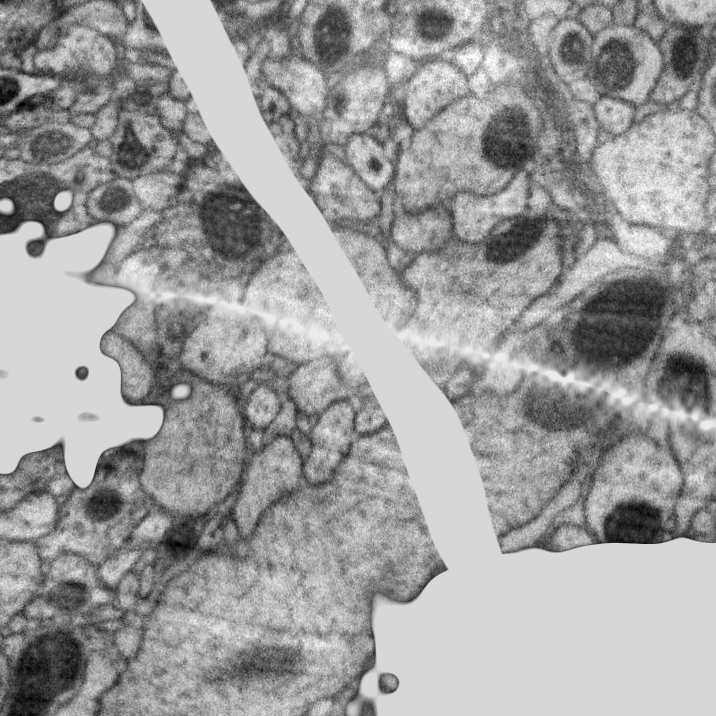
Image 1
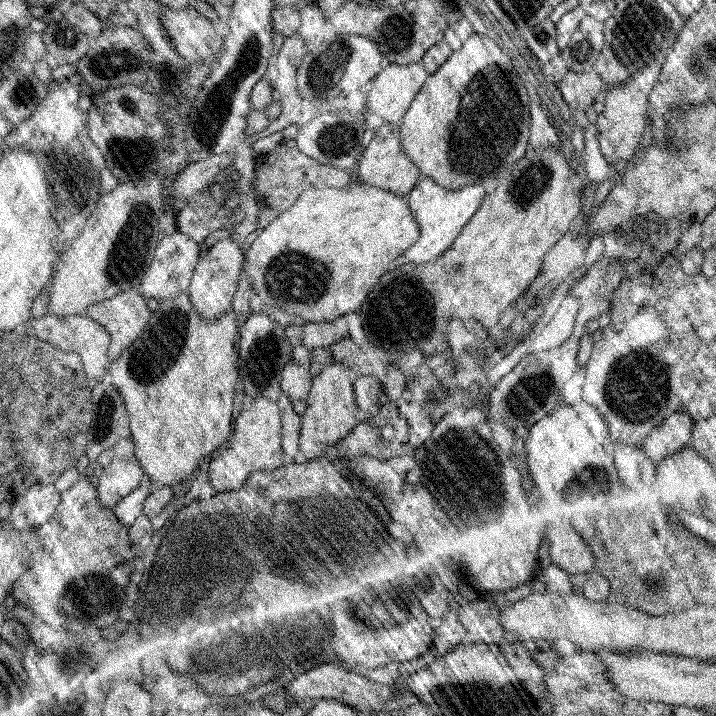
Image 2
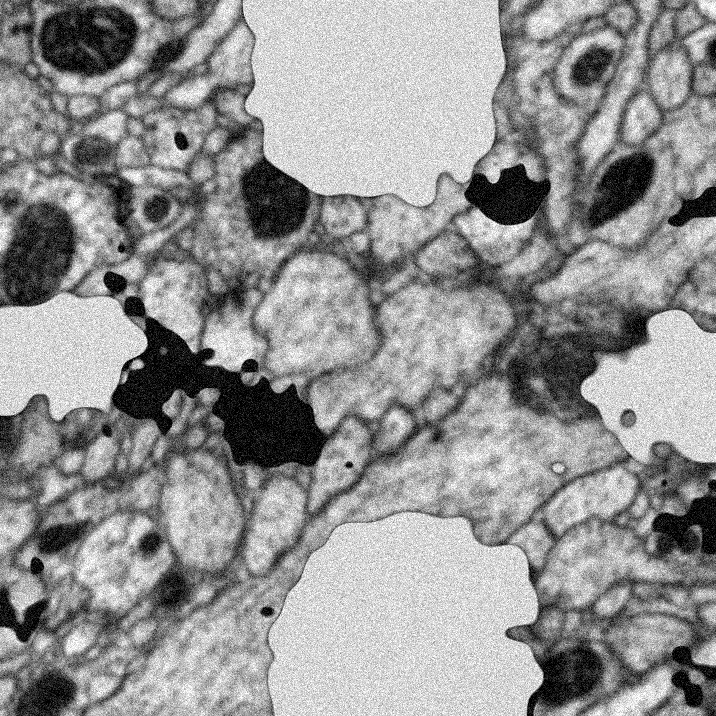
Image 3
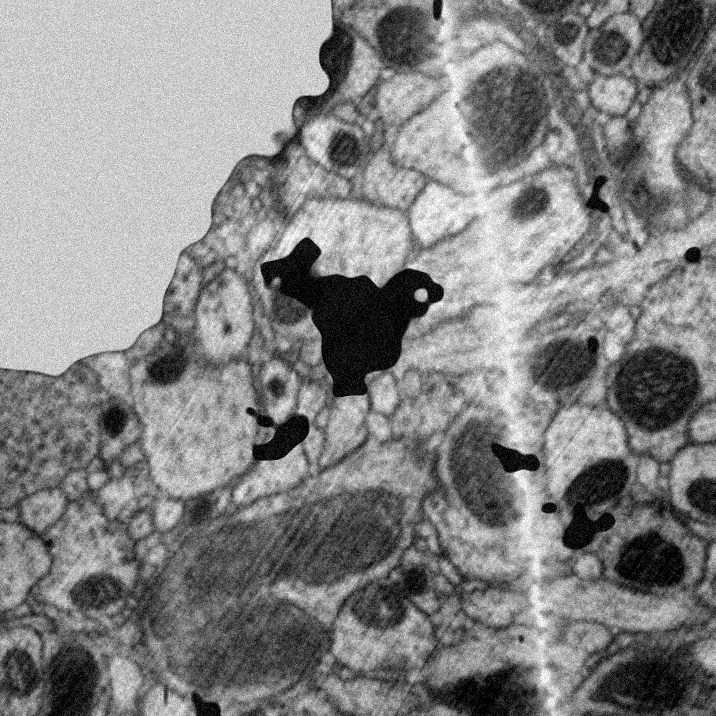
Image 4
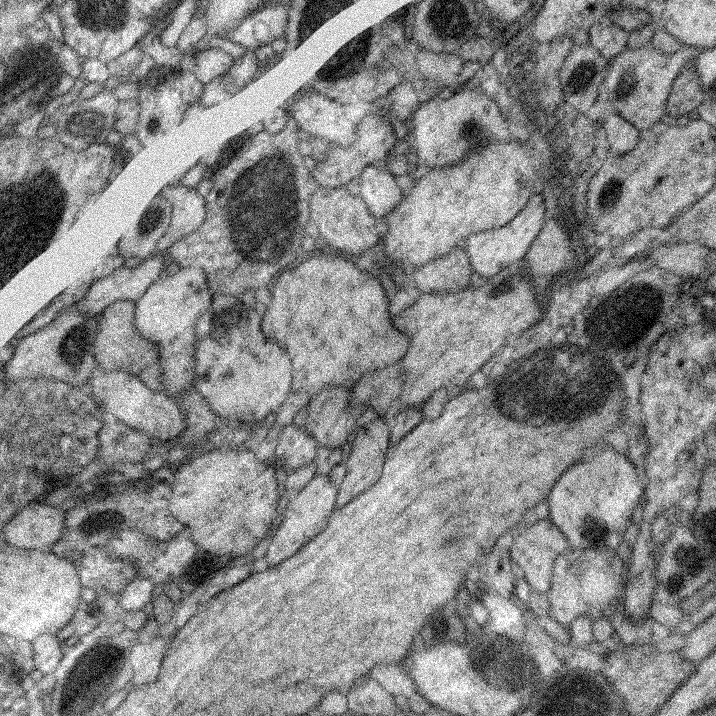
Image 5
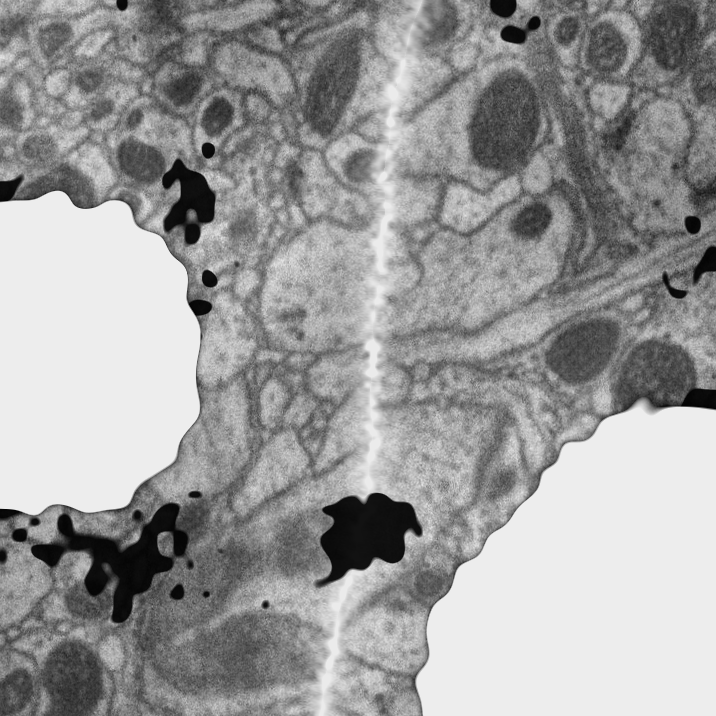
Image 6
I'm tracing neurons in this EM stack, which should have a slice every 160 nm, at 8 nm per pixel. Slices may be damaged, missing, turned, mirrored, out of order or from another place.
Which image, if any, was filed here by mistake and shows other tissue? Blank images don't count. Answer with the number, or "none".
none

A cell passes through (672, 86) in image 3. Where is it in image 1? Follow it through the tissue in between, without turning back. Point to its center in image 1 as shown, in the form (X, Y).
(628, 61)

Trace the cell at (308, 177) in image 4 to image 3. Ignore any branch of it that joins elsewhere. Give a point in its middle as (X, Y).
(343, 213)

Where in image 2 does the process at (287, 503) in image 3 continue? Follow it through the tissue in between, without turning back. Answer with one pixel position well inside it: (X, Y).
(256, 445)

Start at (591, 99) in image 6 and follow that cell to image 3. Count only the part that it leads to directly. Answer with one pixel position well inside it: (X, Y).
(642, 122)

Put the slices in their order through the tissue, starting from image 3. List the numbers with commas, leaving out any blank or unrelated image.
3, 5, 1, 6, 4, 2

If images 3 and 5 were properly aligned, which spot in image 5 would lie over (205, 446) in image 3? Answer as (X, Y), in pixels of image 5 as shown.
(239, 478)

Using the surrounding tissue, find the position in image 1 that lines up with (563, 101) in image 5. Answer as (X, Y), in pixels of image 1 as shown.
(548, 85)

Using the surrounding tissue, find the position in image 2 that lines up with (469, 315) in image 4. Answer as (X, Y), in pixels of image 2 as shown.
(462, 329)

